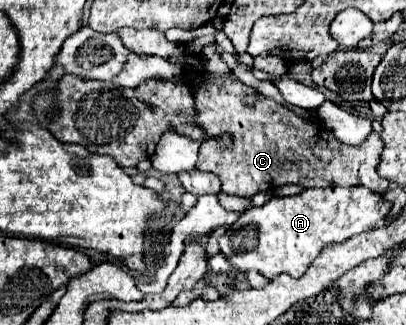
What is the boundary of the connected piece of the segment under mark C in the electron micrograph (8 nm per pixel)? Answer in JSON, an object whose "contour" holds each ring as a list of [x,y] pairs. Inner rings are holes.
{"contour":[[[207,75],[199,81],[189,81],[189,87],[195,97],[195,125],[207,133],[207,141],[201,143],[199,149],[197,169],[215,173],[221,179],[221,189],[225,193],[253,197],[263,189],[291,183],[301,187],[327,187],[331,183],[363,185],[379,195],[387,191],[389,181],[377,175],[377,161],[383,151],[379,133],[373,131],[361,145],[343,145],[317,117],[301,117],[289,107],[257,95],[253,87],[241,83],[233,75]],[[249,95],[257,95],[253,105],[245,103],[245,97]],[[223,133],[233,137],[229,147],[215,141]]]}

